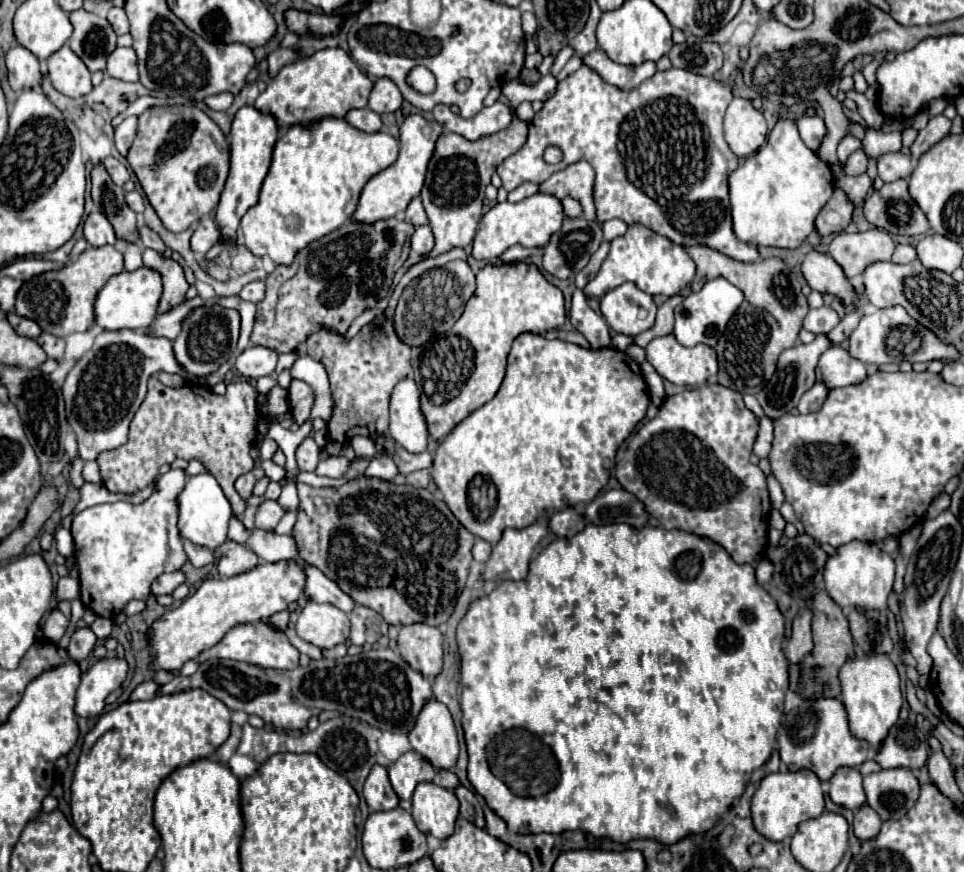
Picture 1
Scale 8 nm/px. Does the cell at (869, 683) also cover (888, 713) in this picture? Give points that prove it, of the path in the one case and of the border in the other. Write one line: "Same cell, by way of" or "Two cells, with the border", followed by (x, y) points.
Same cell, by way of (879, 700)

